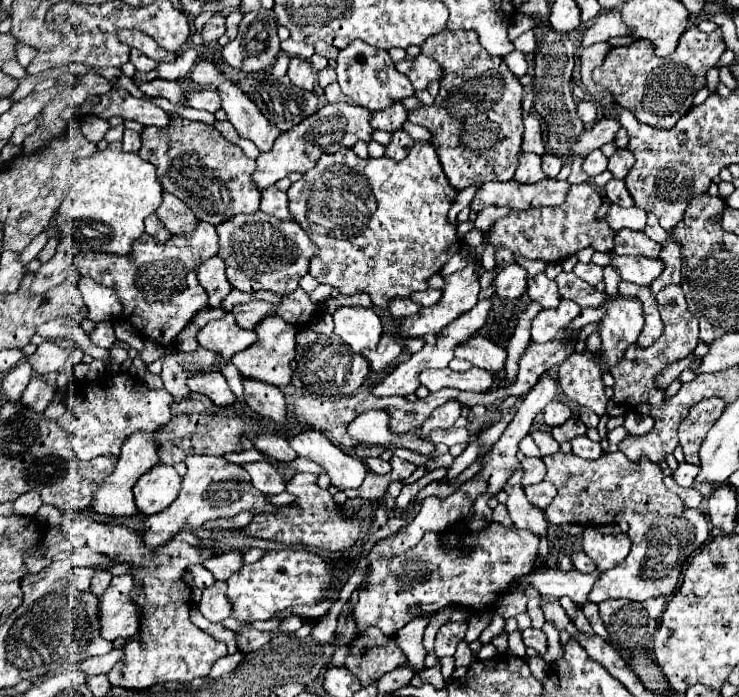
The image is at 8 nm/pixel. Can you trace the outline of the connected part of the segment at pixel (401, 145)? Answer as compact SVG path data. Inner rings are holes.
M395 130L391 132L391 142L385 146L385 156L391 160L403 160L413 144L415 142L403 130Z

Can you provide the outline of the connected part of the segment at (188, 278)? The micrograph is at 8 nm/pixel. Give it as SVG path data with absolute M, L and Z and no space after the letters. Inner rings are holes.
M199 222L191 236L171 236L167 242L157 242L149 234L143 234L127 256L89 252L77 254L75 264L81 276L89 276L95 282L113 288L121 302L123 318L135 326L145 340L151 340L163 348L173 348L179 332L195 318L195 314L207 306L207 294L197 280L201 262L217 254L215 226Z

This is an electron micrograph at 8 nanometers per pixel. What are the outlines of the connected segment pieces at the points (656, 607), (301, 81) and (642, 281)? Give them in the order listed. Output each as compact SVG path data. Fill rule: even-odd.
M657 596L657 598L651 598L651 600L645 600L643 602L643 608L647 610L647 614L651 618L659 618L663 608L665 608L665 598L663 596Z
M291 58L289 62L289 70L287 70L287 76L291 78L291 82L299 88L305 88L305 90L313 90L313 82L315 82L315 70L311 68L311 64L307 60L301 60L301 58Z
M613 256L611 264L619 270L619 274L621 274L623 280L639 284L639 286L649 286L665 270L665 264L663 264L661 258Z

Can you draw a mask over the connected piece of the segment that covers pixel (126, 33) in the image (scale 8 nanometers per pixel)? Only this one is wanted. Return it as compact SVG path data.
M119 30L119 42L127 44L131 48L137 48L139 52L153 58L155 62L171 62L177 56L177 54L171 54L171 52L163 50L151 36L143 34L139 30Z

